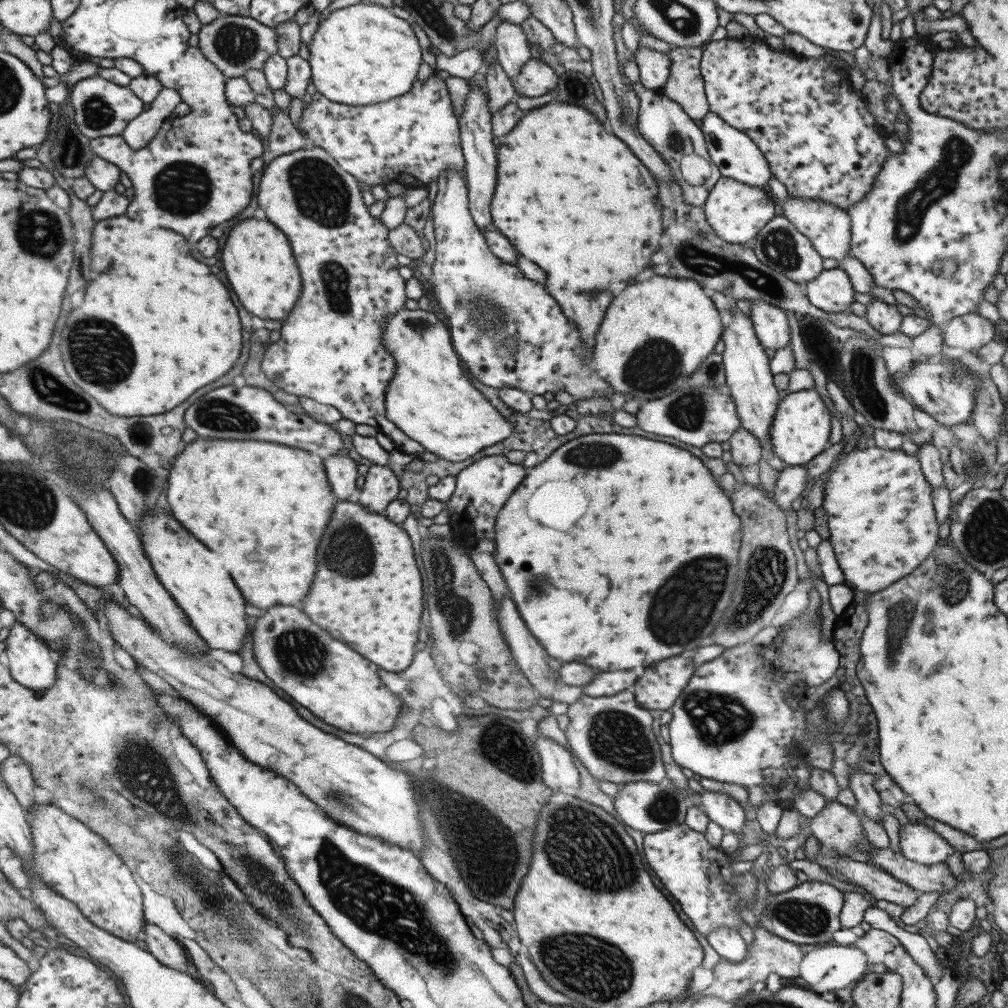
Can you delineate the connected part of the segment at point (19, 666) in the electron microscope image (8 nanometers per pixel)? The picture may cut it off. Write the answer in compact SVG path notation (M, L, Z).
M16 620L10 626L9 635L5 641L6 647L4 651L8 656L9 671L16 682L30 688L30 690L48 690L48 688L52 688L56 684L58 663L50 659L51 651L39 640L36 634Z

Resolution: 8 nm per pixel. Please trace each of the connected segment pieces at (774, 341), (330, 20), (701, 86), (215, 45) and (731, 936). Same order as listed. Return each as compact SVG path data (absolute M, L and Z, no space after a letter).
M761 301L751 302L750 320L756 337L764 348L776 351L784 346L791 346L788 316L781 309Z
M364 3L336 9L318 24L312 44L308 46L311 82L318 93L338 104L368 106L378 102L388 102L402 97L413 90L422 66L422 46L409 20L395 16L391 9L378 4Z
M704 46L678 47L670 50L672 66L663 94L678 103L692 120L702 120L710 112L705 94L705 84L700 72Z
M221 14L214 22L201 26L198 48L227 78L240 78L248 70L262 70L264 62L278 54L278 35L272 27L255 18Z
M728 926L706 934L706 938L708 944L712 945L721 958L726 958L734 964L742 962L748 956L748 945L744 943L744 939L738 931L732 930Z

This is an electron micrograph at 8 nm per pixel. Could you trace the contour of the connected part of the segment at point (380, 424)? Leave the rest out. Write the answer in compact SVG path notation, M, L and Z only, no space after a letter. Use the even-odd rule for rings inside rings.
M300 148L274 158L264 167L257 195L258 206L266 218L276 224L290 240L296 259L303 292L295 310L282 321L280 339L268 344L261 367L264 374L288 394L308 397L323 405L333 406L358 424L372 426L391 438L395 449L416 457L427 450L386 417L386 388L394 378L397 361L382 345L387 321L405 310L408 300L406 281L400 275L396 251L389 241L388 227L370 214L364 203L356 177L346 172L324 150Z

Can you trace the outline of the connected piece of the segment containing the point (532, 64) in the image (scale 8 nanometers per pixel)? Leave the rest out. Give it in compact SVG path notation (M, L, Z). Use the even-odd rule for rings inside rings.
M530 58L512 84L517 93L516 99L519 96L540 97L557 90L558 74L543 60Z

